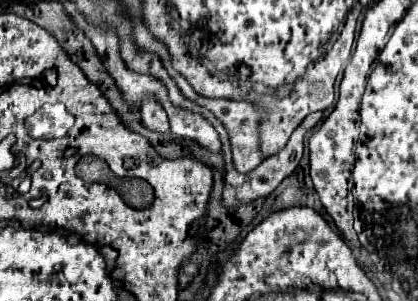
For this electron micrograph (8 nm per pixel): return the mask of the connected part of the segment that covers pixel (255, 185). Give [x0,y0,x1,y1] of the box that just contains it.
[221,112,323,208]

